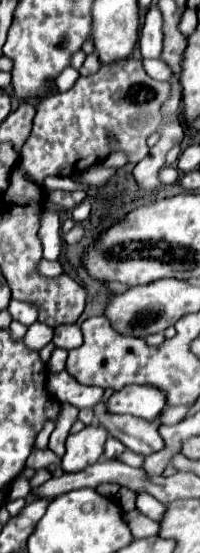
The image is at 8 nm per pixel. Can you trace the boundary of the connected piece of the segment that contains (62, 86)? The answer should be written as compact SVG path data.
M67 67L63 70L61 75L56 79L55 83L57 86L57 89L60 92L65 92L69 90L76 82L76 80L80 77L80 74L78 70Z

